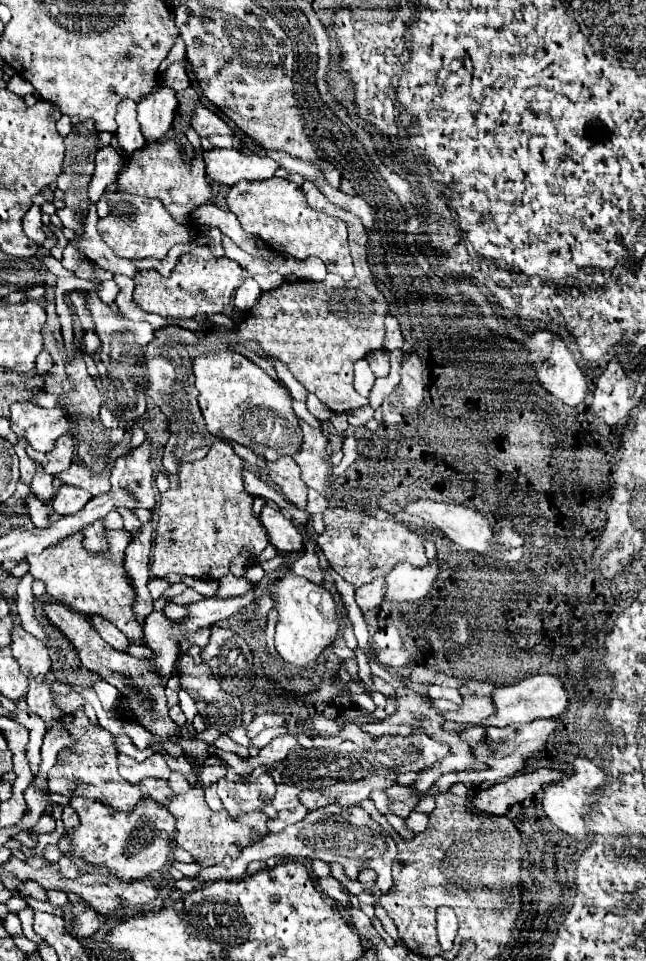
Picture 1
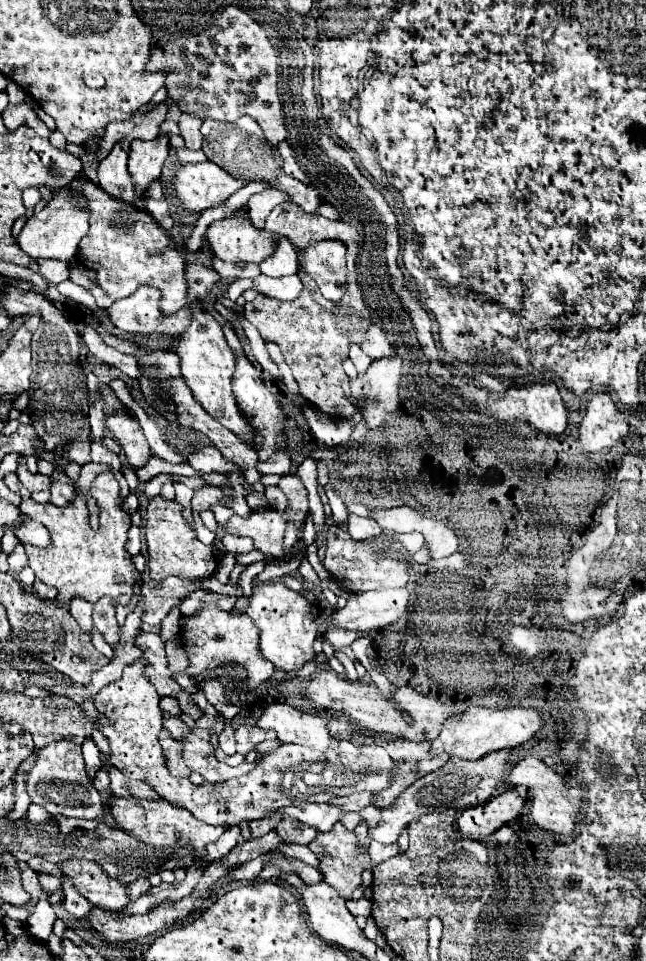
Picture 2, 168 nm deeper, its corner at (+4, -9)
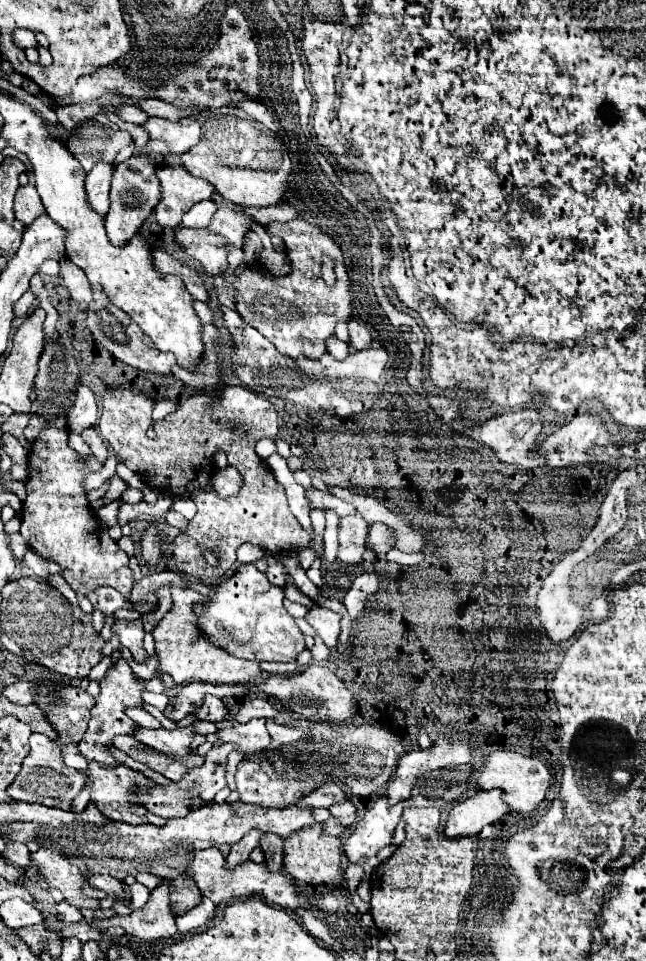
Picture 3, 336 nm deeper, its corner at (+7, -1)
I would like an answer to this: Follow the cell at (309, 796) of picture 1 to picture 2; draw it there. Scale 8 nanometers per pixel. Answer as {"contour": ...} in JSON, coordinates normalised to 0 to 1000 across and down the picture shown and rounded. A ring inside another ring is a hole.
{"contour":[[[441,850],[432,858],[429,858],[429,867],[438,871],[438,877],[463,877],[463,879],[478,879],[488,869],[494,867],[488,861],[466,856],[460,852]]]}

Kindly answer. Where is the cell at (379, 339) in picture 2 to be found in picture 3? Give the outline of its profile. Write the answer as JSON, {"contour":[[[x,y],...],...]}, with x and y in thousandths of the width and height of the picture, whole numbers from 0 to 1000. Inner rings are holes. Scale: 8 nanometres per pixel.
{"contour":[[[539,334],[539,357],[545,363],[567,363],[576,359],[576,349],[563,338]]]}

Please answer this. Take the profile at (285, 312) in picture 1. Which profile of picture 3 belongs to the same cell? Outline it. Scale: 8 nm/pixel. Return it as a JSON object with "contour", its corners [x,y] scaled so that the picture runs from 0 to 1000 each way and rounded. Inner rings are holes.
{"contour":[[[344,215],[331,222],[322,238],[350,247],[353,257],[353,280],[350,280],[350,292],[365,303],[362,309],[362,322],[372,326],[372,330],[387,336],[393,342],[399,342],[424,361],[446,369],[446,371],[486,371],[492,374],[502,369],[502,355],[508,349],[517,347],[520,334],[539,334],[545,330],[545,313],[539,305],[539,284],[533,278],[529,261],[517,251],[508,251],[508,245],[498,242],[489,234],[480,234],[467,228],[455,228],[446,232],[424,232],[415,238],[437,247],[443,253],[443,263],[449,270],[452,282],[440,288],[421,286],[415,280],[409,280],[399,274],[384,274],[378,270],[375,261],[375,233],[376,249],[385,240],[392,229],[376,217],[370,221],[356,220],[353,215]],[[498,265],[511,265],[517,272],[520,282],[520,294],[505,297],[505,292],[495,286]]]}

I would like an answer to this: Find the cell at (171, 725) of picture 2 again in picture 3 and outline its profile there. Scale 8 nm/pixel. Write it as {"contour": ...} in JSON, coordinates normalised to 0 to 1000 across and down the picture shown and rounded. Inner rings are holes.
{"contour":[[[198,736],[198,738],[195,738],[195,744],[217,757],[231,759],[245,759],[251,757],[249,752],[232,744],[229,740],[223,740],[220,736]]]}

